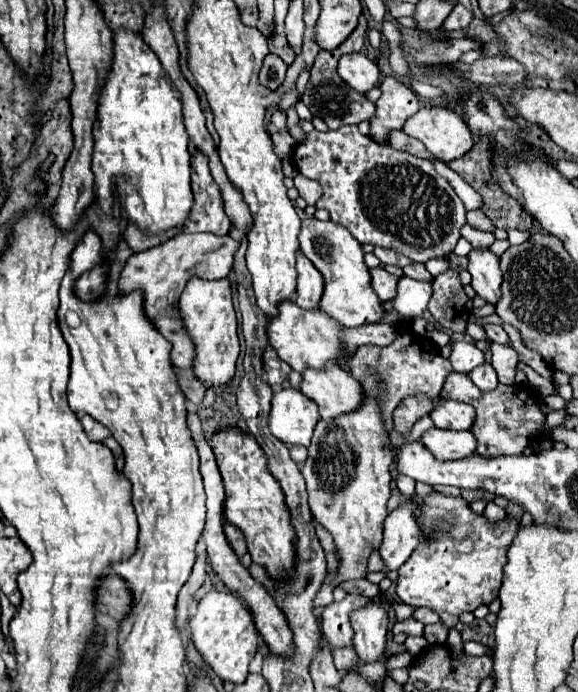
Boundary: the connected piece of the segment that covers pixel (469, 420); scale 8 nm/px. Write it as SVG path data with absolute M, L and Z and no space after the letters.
M446 400L430 416L436 428L446 428L446 430L470 430L476 422L474 408L470 404L454 400Z

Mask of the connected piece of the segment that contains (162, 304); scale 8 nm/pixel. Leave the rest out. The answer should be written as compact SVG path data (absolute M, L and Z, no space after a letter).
M180 232L174 238L162 242L160 246L148 248L144 252L136 252L126 260L126 266L120 274L118 288L120 290L136 290L142 288L146 294L146 314L158 326L158 330L170 340L172 344L172 362L176 368L192 368L196 360L196 346L190 334L184 328L178 300L186 286L186 282L192 276L200 276L206 280L218 280L226 278L234 264L234 254L238 250L240 242L234 240L230 234L218 236L210 232L200 234L186 234Z

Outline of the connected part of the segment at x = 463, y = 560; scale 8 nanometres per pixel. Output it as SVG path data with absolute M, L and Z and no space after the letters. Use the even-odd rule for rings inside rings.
M444 494L414 498L426 506L422 526L426 526L426 530L432 528L432 532L430 542L398 568L396 592L404 604L430 608L440 616L440 622L446 628L452 628L458 624L462 612L474 612L480 604L490 604L498 596L504 566L508 562L506 554L520 524L514 518L504 518L492 526L484 516L476 516L462 498Z

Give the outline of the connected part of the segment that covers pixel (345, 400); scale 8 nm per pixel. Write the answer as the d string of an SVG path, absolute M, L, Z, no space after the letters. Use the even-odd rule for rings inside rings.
M346 368L306 370L300 390L320 406L322 420L350 414L364 404L362 386Z

